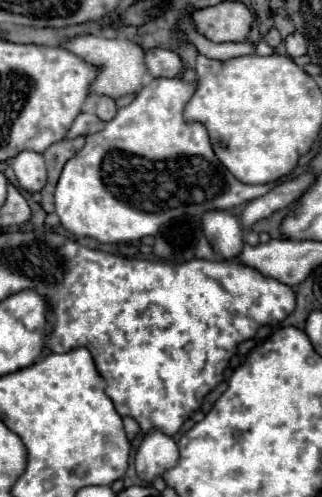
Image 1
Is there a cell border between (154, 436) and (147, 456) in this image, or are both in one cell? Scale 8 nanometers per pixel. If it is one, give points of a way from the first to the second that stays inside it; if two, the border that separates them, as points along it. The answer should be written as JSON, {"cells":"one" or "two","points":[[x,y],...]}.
{"cells":"one","points":[[150,446]]}

